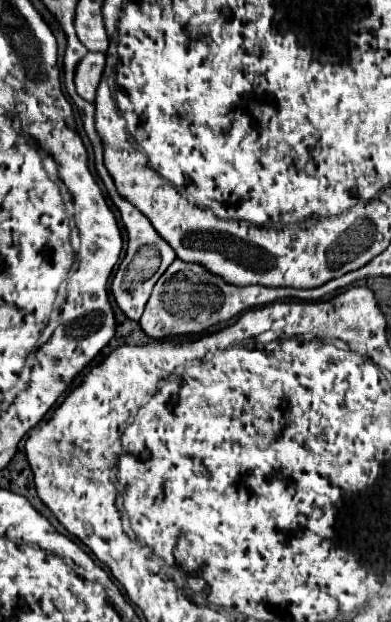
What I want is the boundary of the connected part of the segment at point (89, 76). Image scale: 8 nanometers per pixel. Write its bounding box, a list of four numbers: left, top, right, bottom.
[75,53,105,103]

